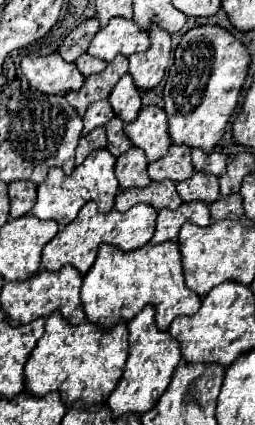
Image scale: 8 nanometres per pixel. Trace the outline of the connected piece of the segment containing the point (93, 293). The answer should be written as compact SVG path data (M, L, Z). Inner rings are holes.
M164 242L164 244L156 244L156 246L146 244L136 252L122 252L110 244L102 244L98 250L98 258L96 258L94 266L88 270L88 274L84 276L82 290L80 290L80 300L82 300L88 322L100 326L102 330L110 330L118 322L130 322L138 314L138 310L142 310L148 304L154 306L154 310L156 310L158 330L168 330L168 326L172 324L172 320L176 316L192 316L200 308L200 300L198 300L198 294L194 294L192 290L186 290L180 264L182 264L180 248L176 242Z

